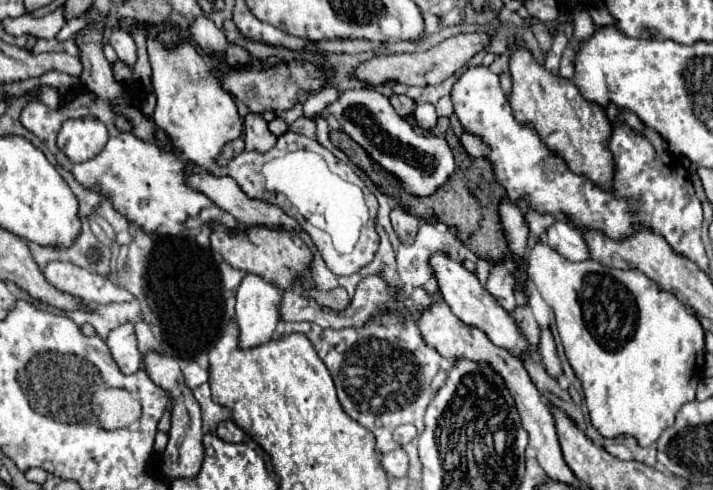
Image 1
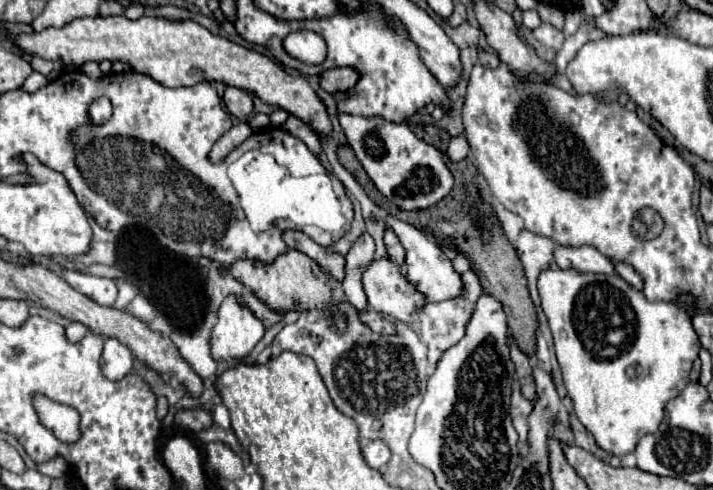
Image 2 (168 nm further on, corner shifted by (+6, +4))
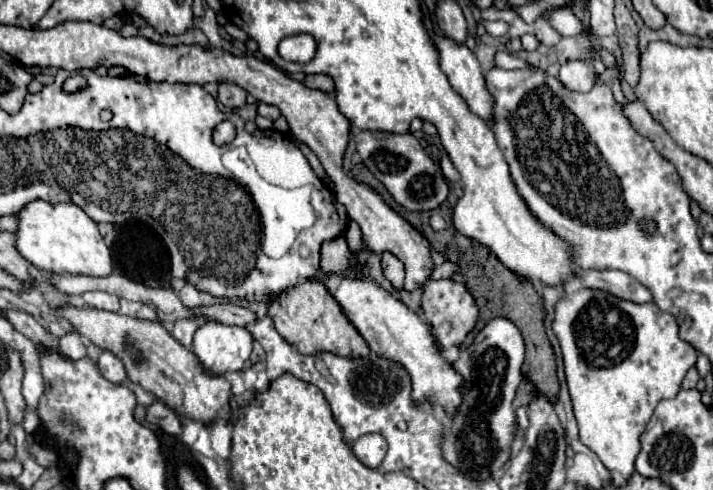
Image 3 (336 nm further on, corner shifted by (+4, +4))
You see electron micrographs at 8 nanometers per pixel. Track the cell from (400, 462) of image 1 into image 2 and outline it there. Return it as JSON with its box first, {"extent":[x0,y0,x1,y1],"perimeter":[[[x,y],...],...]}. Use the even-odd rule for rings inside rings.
{"extent":[363,440,391,470],"perimeter":[[[375,440],[375,442],[367,444],[367,446],[363,446],[363,456],[365,456],[365,460],[367,460],[367,464],[371,468],[379,470],[391,460],[391,450],[381,440]]]}

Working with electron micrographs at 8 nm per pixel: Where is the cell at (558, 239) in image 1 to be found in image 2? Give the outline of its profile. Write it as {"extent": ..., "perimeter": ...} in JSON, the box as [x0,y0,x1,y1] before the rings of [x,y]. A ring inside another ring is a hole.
{"extent":[553,244,613,274],"perimeter":[[[557,244],[553,250],[553,260],[559,268],[579,268],[579,272],[607,272],[613,274],[613,264],[593,246],[563,246]]]}

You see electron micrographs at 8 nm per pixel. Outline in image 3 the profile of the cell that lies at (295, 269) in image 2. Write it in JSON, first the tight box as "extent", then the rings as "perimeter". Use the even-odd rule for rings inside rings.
{"extent":[269,280,369,358],"perimeter":[[[307,280],[301,286],[293,286],[287,292],[283,292],[277,300],[269,304],[269,316],[275,322],[277,332],[293,344],[301,354],[313,356],[319,352],[331,352],[345,358],[367,358],[369,348],[365,346],[365,340],[361,340],[361,334],[341,316],[341,308],[337,308],[337,302],[327,292],[323,282]]]}

